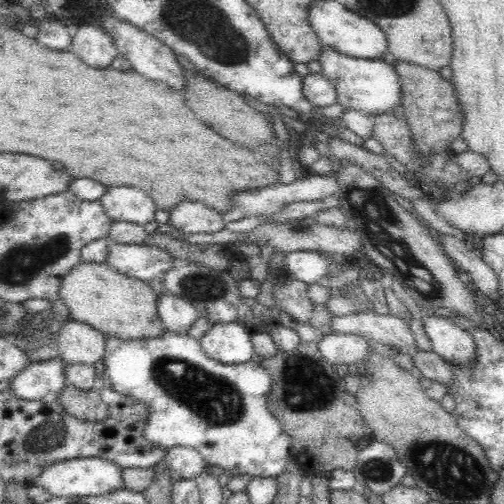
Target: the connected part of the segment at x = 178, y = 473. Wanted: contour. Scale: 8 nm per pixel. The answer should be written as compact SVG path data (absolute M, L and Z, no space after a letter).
M189 447L170 448L163 460L174 481L196 479L196 476L206 469L203 457L195 449Z

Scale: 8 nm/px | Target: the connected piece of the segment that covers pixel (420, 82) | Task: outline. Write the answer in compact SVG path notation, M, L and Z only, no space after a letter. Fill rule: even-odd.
M396 60L392 63L392 67L396 69L403 85L402 107L406 122L410 127L414 147L418 149L418 153L422 153L424 157L429 157L440 149L448 149L452 140L460 136L462 124L464 124L464 115L462 115L462 109L458 103L455 87L450 81L442 78L438 71L420 65ZM434 110L448 110L450 120L442 121L433 118Z

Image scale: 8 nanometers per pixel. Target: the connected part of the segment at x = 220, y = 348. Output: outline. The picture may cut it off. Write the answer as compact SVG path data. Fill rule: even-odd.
M214 323L199 341L211 359L224 364L245 363L254 356L251 333L238 323Z

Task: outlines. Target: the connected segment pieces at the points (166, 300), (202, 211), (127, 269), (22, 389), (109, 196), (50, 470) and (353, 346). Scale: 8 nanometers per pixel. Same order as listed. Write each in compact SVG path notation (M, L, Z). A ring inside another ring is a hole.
M167 292L157 298L157 313L166 331L187 334L191 324L198 318L194 304Z
M180 202L169 211L168 223L185 237L216 233L225 228L222 215L201 202Z
M144 242L110 243L105 263L120 274L149 281L161 279L174 266L174 259L168 251Z
M59 356L45 361L32 361L13 378L10 391L22 400L40 400L56 396L65 386L66 366Z
M110 186L99 199L104 212L114 222L123 220L144 227L155 220L154 200L138 188Z
M74 458L64 460L50 467L47 467L32 485L45 487L52 495L52 498L66 496L102 496L110 492L117 492L124 489L124 479L122 479L123 469L110 460L100 458Z
M328 333L318 342L318 349L324 358L334 365L363 365L373 341L362 335L350 333Z

